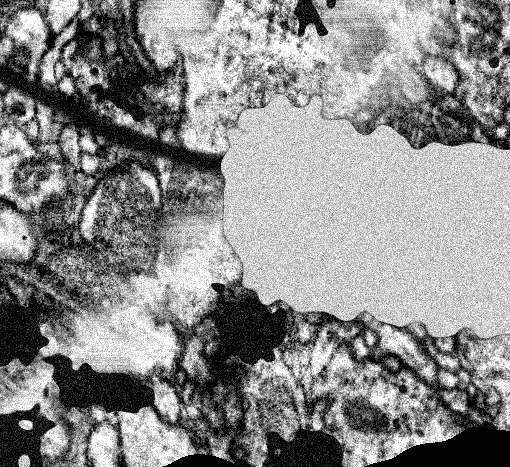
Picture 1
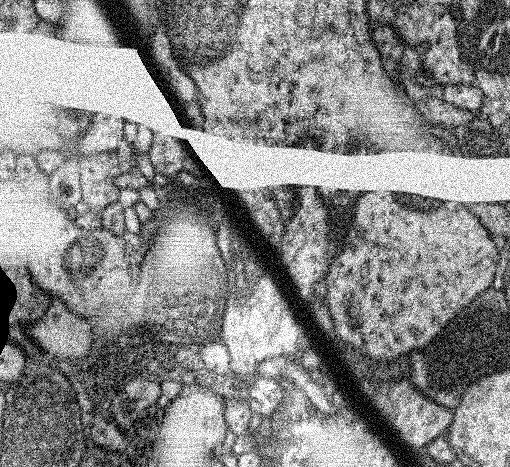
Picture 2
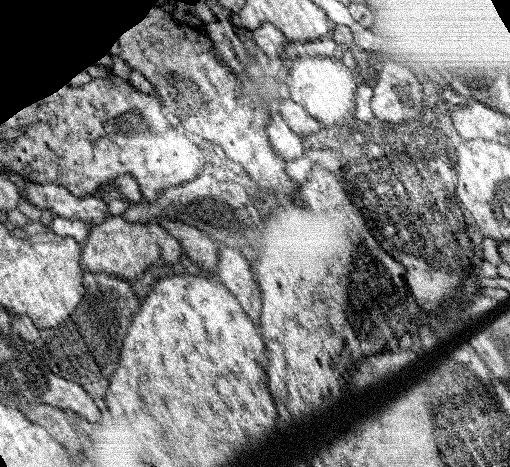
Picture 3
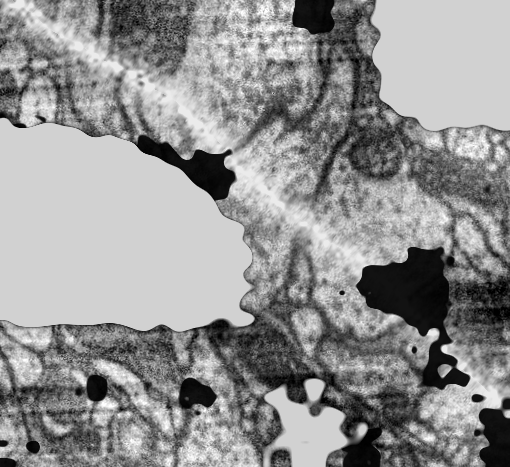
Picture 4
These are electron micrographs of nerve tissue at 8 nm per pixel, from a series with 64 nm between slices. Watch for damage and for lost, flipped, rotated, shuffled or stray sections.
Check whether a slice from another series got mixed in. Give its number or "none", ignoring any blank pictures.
none

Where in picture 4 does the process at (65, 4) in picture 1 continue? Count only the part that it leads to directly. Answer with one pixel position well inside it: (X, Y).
(39, 107)

